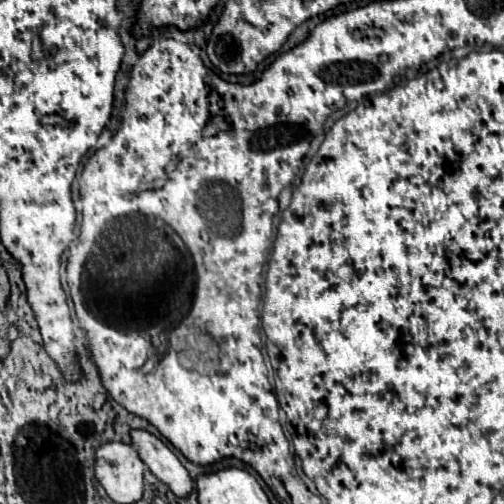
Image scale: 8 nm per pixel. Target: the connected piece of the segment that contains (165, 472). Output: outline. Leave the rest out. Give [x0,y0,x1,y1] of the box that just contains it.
[132,431,194,497]

